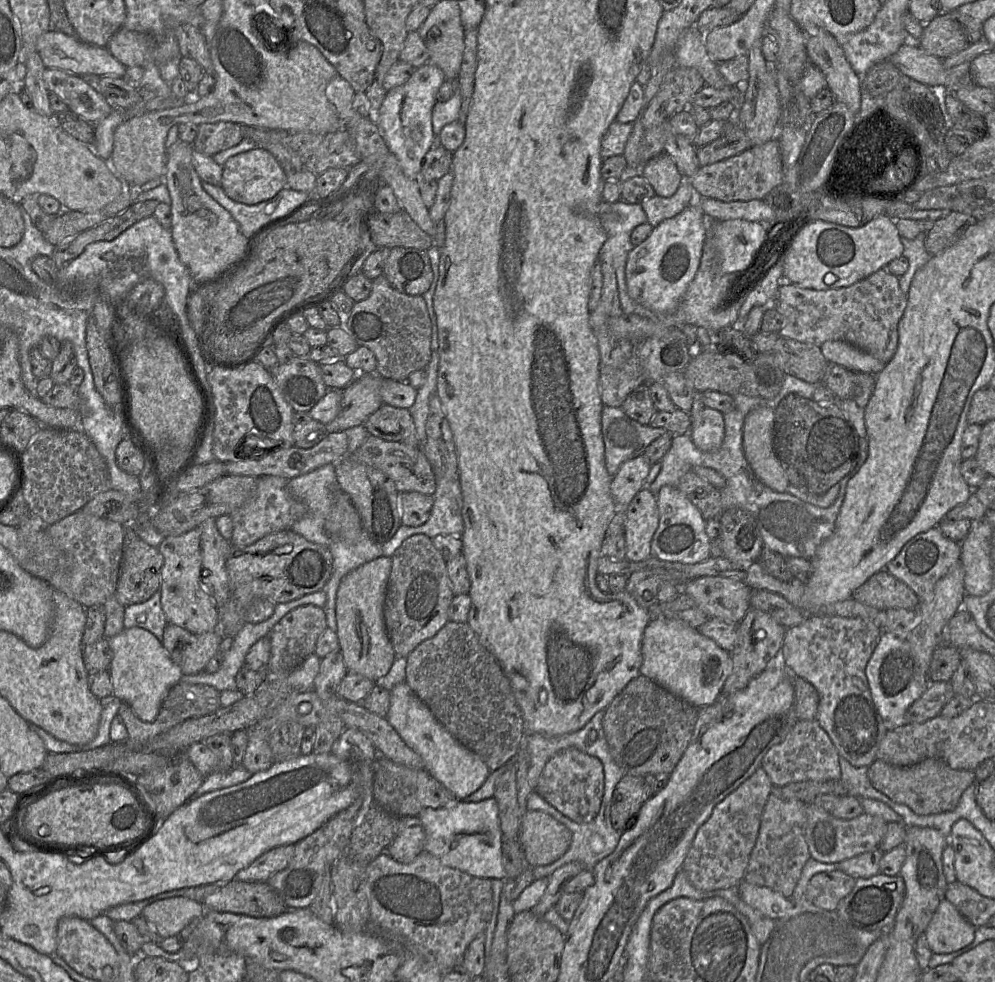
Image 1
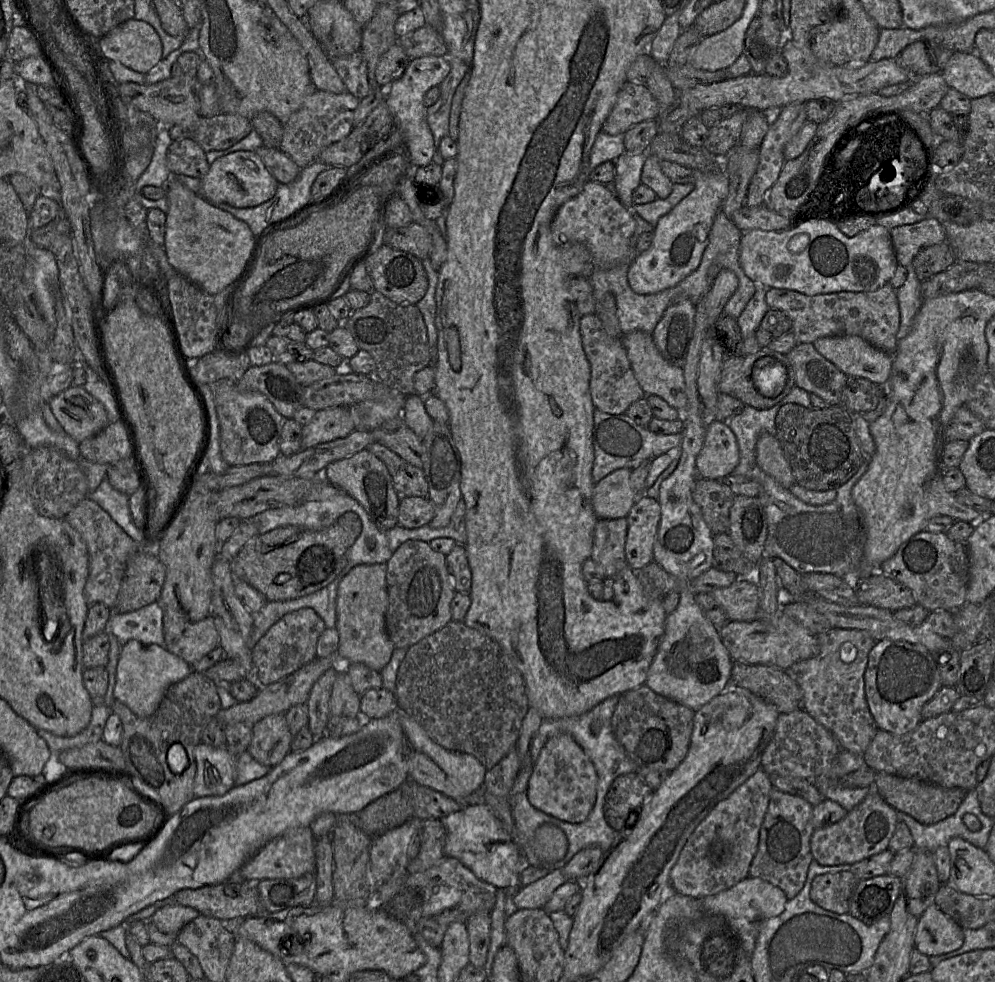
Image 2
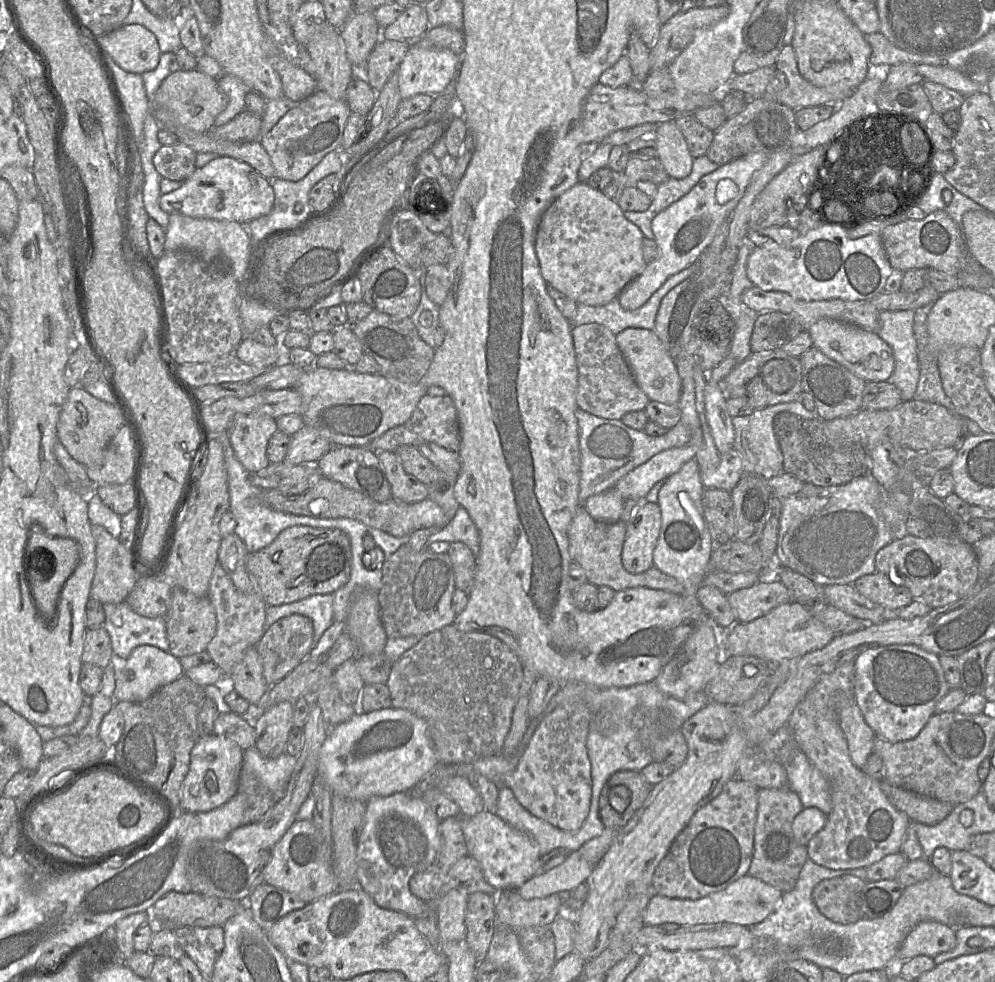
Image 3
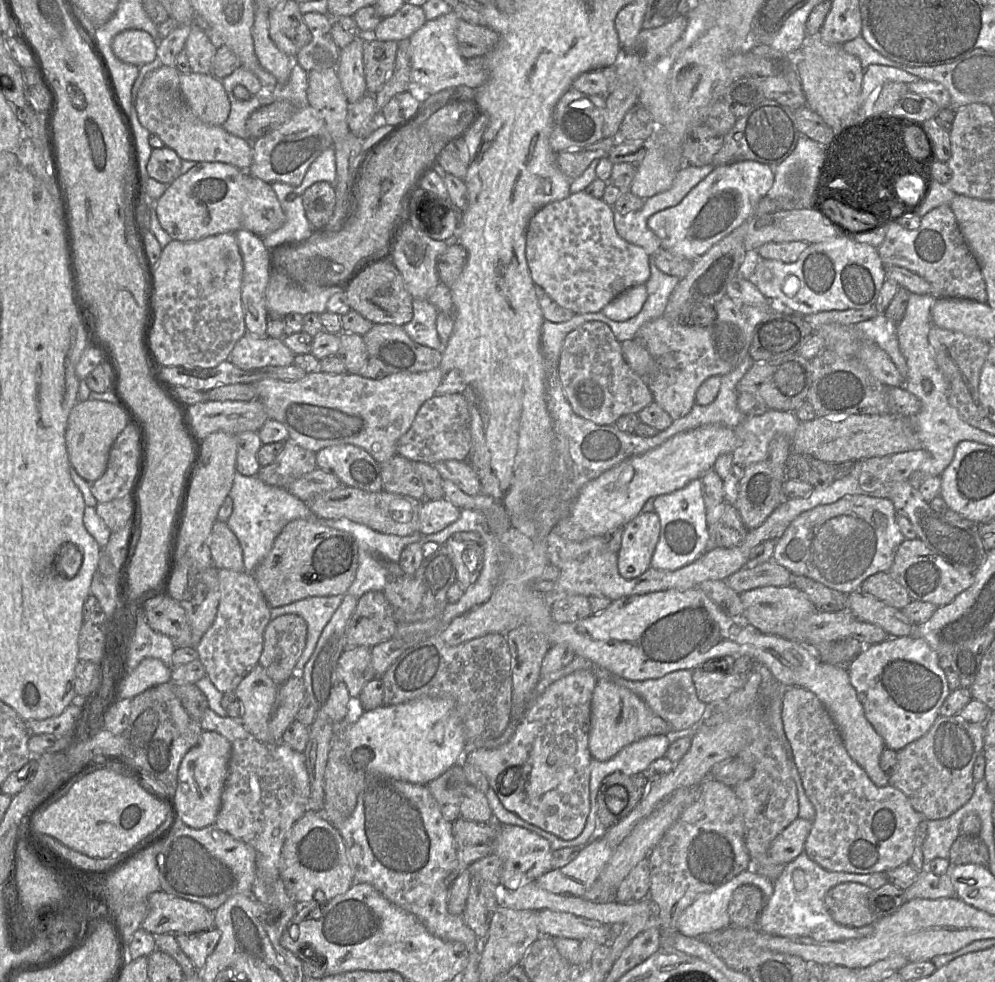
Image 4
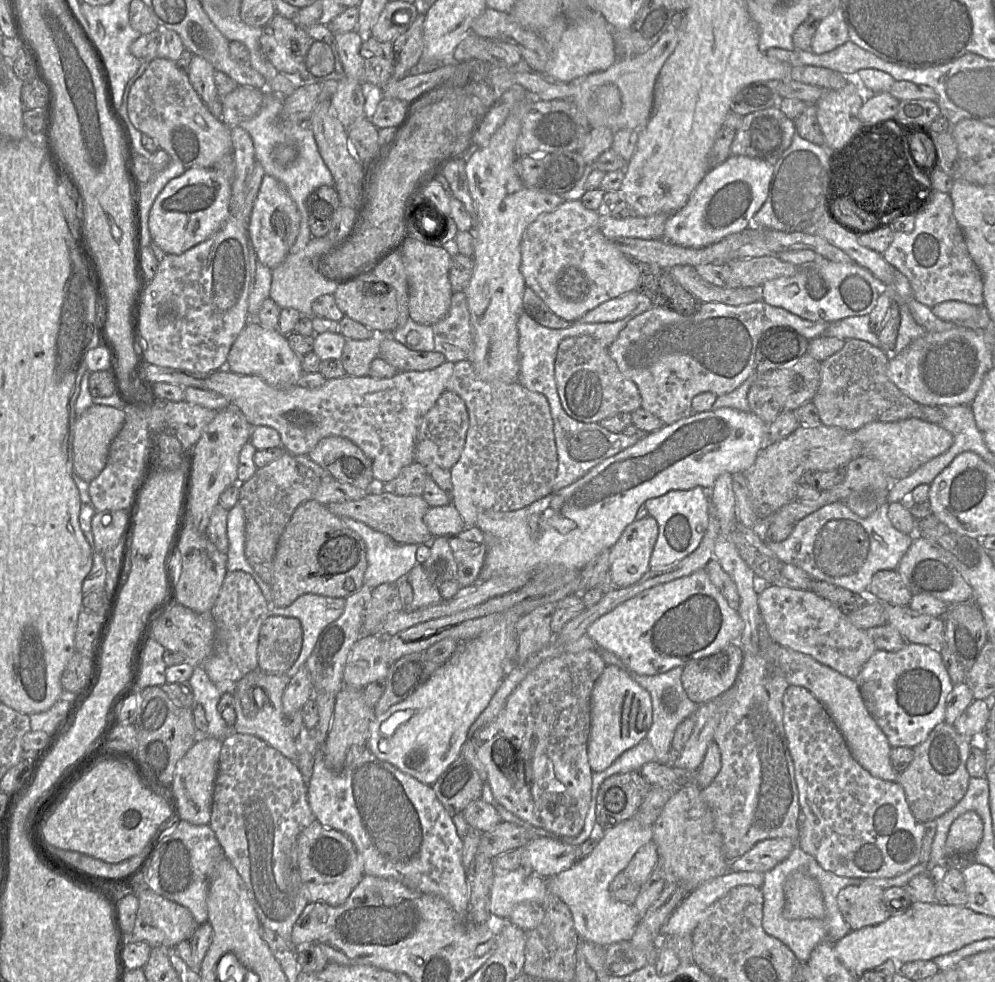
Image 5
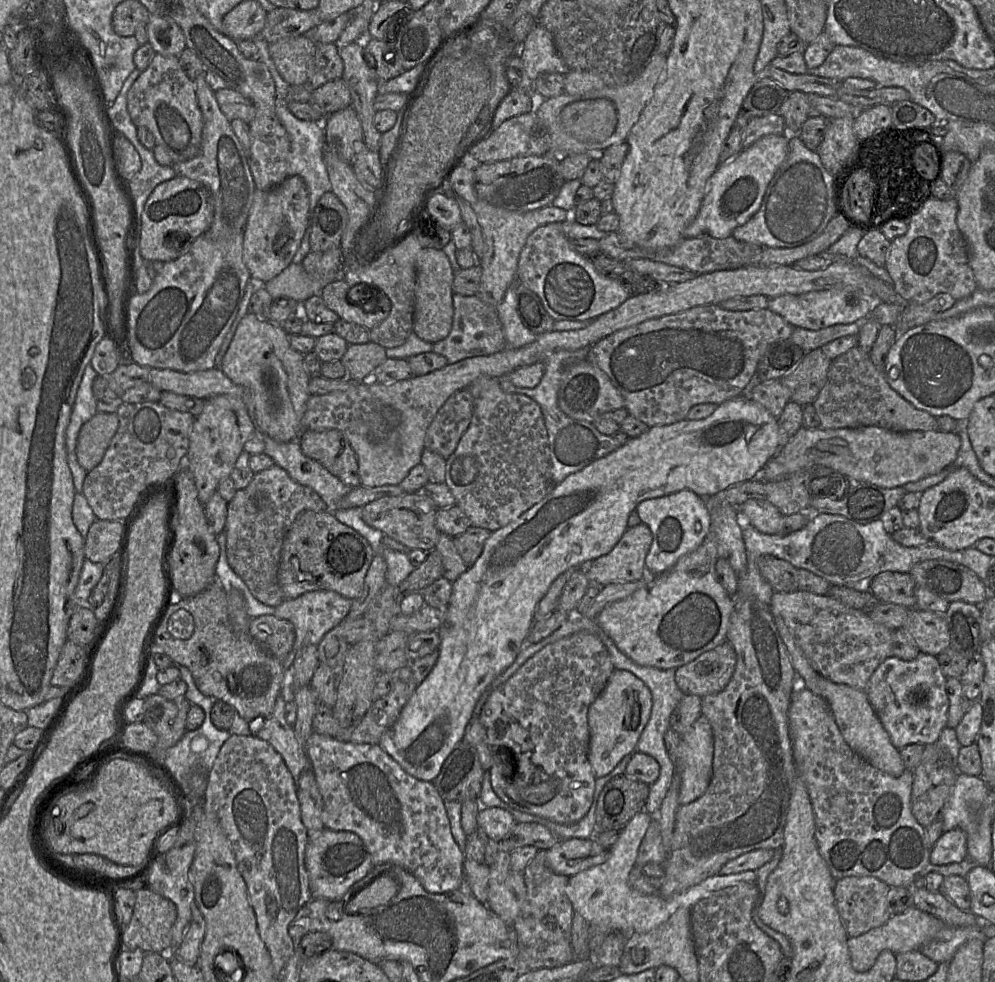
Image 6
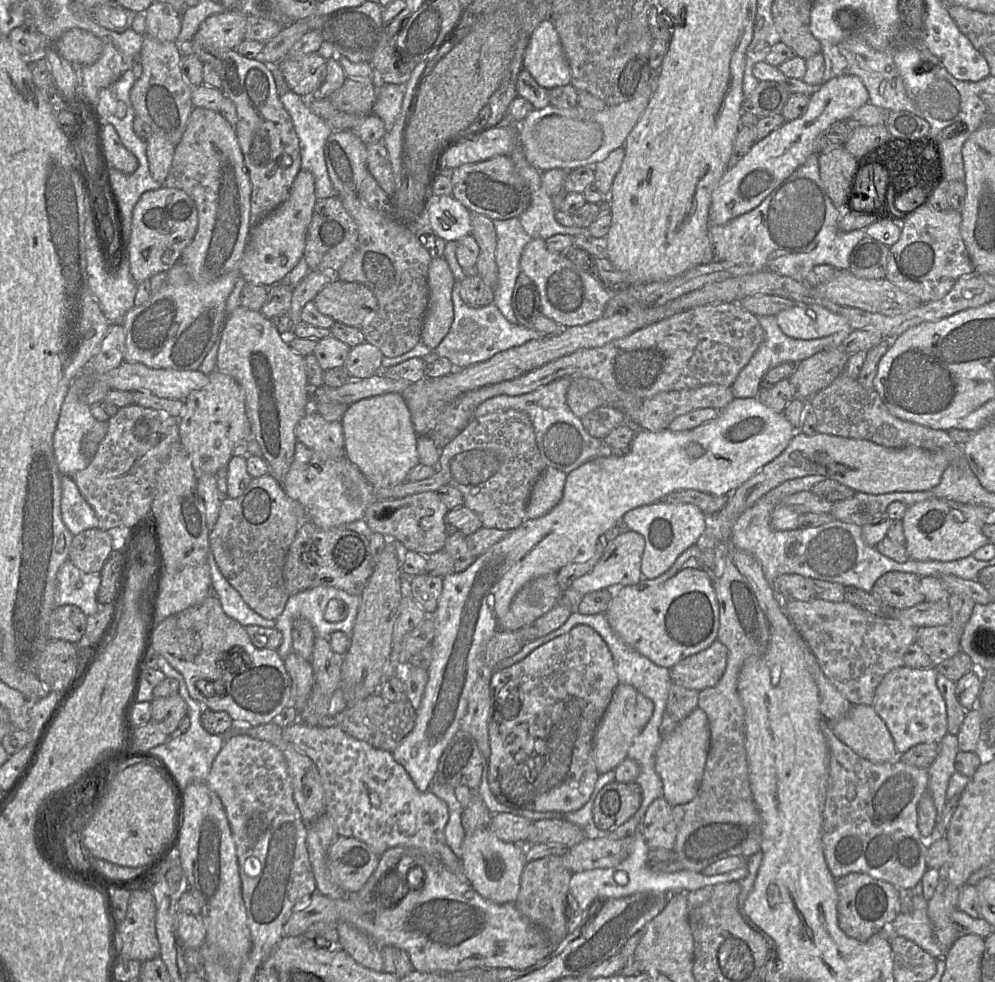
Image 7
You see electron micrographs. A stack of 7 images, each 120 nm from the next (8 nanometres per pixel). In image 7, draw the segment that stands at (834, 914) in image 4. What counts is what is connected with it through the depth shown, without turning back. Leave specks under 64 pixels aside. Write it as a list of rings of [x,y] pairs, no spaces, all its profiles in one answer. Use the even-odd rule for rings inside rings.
[[[849,873],[835,881],[838,895],[837,916],[840,929],[849,937],[866,941],[887,929],[898,914],[901,891],[894,885],[866,873]]]

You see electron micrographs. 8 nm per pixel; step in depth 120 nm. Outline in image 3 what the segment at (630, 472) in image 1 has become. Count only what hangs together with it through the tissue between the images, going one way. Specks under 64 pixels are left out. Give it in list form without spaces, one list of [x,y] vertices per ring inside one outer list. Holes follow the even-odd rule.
[[[608,489],[586,499],[583,507],[596,521],[615,523],[620,520],[625,499],[616,489]]]

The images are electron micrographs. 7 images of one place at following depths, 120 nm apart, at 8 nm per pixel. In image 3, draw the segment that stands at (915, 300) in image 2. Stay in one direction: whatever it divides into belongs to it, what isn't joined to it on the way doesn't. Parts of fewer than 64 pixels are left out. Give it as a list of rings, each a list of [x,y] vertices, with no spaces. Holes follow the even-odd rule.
[[[915,310],[881,311],[878,317],[879,327],[876,334],[892,349],[894,356],[894,371],[888,382],[900,391],[903,401],[913,399],[919,380],[917,346],[913,333],[914,313]]]

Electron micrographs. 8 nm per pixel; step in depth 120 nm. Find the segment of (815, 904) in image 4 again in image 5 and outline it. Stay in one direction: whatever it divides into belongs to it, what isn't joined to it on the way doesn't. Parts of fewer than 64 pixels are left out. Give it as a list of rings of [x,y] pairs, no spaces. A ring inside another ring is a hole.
[[[796,845],[787,858],[763,874],[764,881],[761,887],[764,898],[762,928],[768,935],[783,942],[795,954],[800,962],[806,963],[818,944],[824,942],[835,944],[839,939],[851,932],[850,926],[843,919],[837,905],[836,897],[843,887],[857,884],[872,884],[883,890],[893,886],[904,887],[910,879],[921,873],[927,873],[927,863],[919,862],[906,872],[890,878],[847,878],[838,876],[823,869],[812,855],[806,853],[802,848]],[[796,870],[806,871],[819,883],[826,909],[824,919],[789,920],[784,917],[784,883],[787,877]]]

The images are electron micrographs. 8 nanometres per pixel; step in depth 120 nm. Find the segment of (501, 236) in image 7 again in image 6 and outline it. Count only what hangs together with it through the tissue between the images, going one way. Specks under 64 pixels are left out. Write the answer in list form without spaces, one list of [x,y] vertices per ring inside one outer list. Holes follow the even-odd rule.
[[[516,281],[509,287],[503,300],[496,307],[502,324],[506,349],[516,349],[534,342],[537,334],[530,331],[523,323],[516,305]]]

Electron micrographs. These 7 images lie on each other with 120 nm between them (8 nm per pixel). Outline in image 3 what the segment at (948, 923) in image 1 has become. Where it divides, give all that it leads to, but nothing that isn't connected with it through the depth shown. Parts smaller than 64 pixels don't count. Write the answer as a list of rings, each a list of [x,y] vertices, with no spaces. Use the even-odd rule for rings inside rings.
[[[931,920],[920,922],[900,945],[897,953],[898,965],[920,955],[933,958],[954,949],[956,943],[955,928]]]

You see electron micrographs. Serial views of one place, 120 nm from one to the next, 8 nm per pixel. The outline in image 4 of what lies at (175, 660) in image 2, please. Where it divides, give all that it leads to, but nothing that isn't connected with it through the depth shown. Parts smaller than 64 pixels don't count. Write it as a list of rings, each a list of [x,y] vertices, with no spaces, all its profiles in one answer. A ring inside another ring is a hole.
[[[145,658],[133,670],[123,674],[115,694],[115,702],[133,699],[145,690],[171,681],[172,669],[156,658]]]

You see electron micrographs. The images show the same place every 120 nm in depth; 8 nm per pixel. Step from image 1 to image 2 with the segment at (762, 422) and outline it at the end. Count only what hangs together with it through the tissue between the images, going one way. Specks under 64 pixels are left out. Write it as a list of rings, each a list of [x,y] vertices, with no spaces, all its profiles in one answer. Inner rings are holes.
[[[763,432],[756,443],[758,466],[777,483],[789,489],[795,482],[792,470],[775,435]]]

